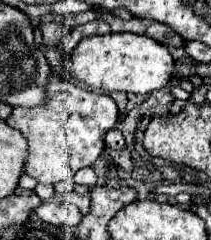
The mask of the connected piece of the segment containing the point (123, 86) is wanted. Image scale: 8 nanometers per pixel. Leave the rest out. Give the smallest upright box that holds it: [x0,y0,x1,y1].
[64,33,176,95]

